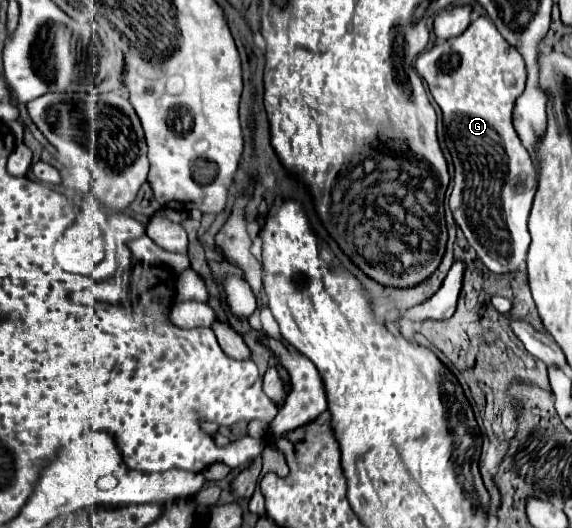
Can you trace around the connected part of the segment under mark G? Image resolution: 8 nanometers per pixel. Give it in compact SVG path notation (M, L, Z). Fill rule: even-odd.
M479 17L457 39L449 39L443 45L421 53L417 57L417 71L427 81L435 103L443 111L445 141L455 167L455 187L449 197L455 223L463 229L469 245L477 251L477 257L493 273L517 271L525 263L529 249L527 217L537 189L537 167L513 131L513 103L525 89L527 79L521 53L505 43L489 17Z

